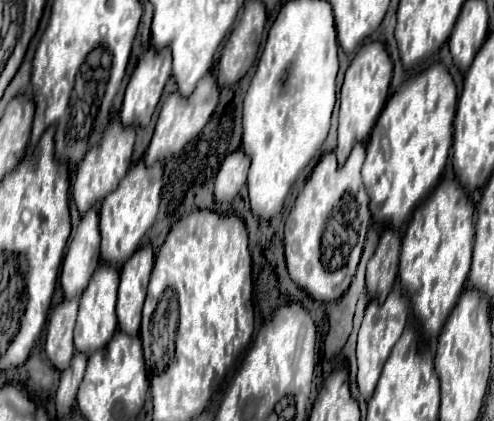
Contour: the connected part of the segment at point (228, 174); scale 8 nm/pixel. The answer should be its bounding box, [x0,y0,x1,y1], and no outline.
[215,150,251,202]

